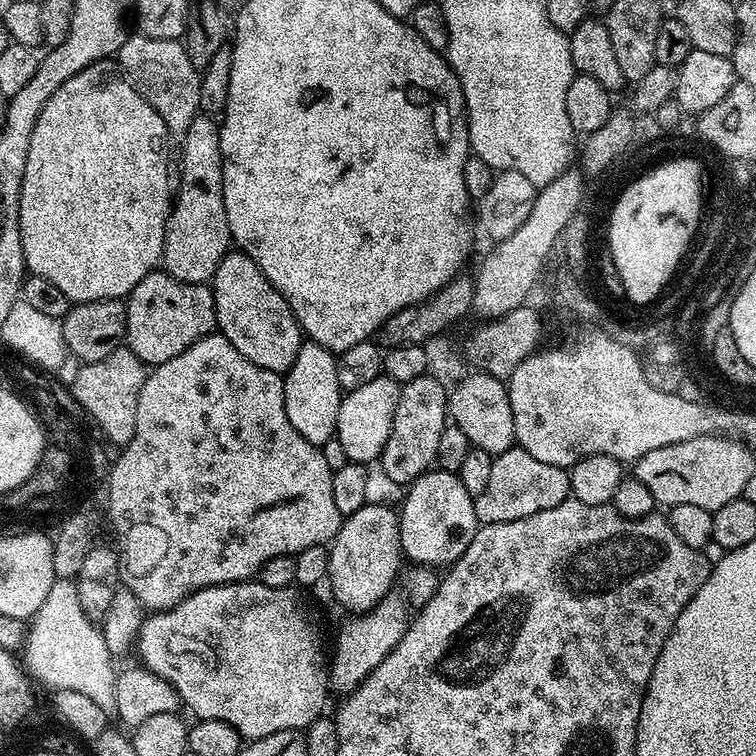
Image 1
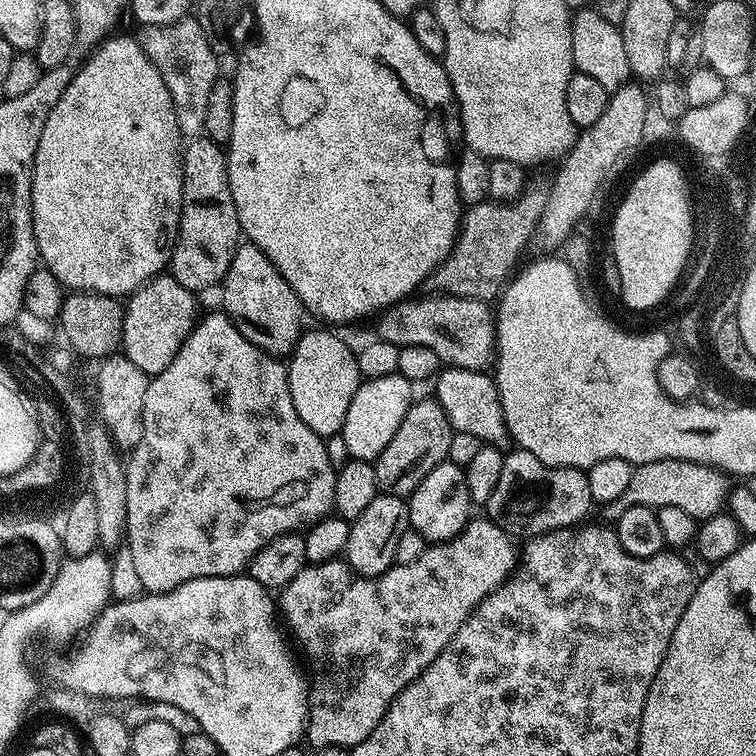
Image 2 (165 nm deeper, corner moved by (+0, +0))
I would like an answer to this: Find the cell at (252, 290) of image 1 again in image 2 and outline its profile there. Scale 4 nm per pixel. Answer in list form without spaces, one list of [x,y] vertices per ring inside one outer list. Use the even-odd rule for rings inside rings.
[[[241,243],[230,262],[230,270],[224,275],[223,288],[223,311],[232,319],[234,326],[238,326],[240,333],[271,356],[291,357],[306,328],[306,309],[274,262],[270,262],[270,258],[266,258],[266,254],[262,254],[262,250],[253,244]]]

